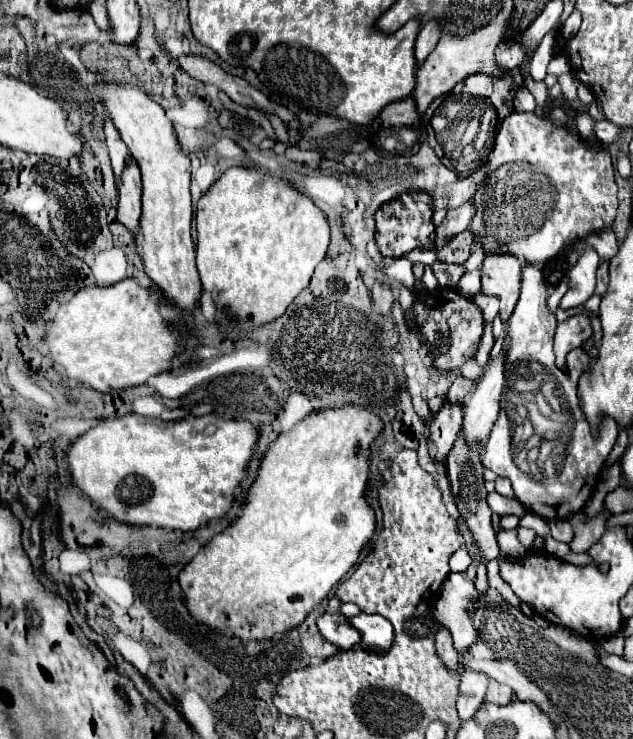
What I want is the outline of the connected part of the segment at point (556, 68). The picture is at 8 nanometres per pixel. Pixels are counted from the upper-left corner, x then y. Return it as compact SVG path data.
M560 54L552 58L548 65L548 73L555 76L561 76L571 70L568 57L565 54Z

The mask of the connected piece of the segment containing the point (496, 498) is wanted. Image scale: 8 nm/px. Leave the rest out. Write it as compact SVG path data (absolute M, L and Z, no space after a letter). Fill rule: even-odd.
M491 492L487 496L487 504L489 508L499 514L499 516L511 516L511 514L517 514L519 518L523 518L523 506L515 500L515 498L505 498L497 492Z

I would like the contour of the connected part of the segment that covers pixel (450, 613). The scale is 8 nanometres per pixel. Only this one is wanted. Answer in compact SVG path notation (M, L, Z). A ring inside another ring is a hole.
M449 574L435 600L437 622L451 630L459 654L459 666L463 666L461 654L465 652L465 648L469 648L469 644L475 638L473 622L467 612L473 610L479 602L481 600L475 592L475 584L463 574Z

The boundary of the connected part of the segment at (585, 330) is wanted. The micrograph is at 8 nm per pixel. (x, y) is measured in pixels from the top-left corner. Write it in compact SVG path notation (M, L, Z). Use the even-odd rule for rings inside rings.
M587 314L581 316L573 316L565 322L561 322L555 330L555 363L562 371L566 370L566 356L569 350L575 350L579 346L583 346L585 340L589 340L593 334L591 330L591 322L587 318Z

